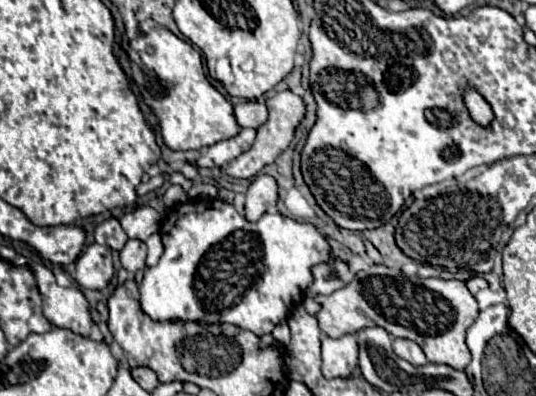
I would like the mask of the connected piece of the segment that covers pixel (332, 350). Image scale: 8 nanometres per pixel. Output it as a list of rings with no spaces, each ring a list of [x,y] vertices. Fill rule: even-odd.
[[[354,335],[342,339],[322,337],[322,373],[326,379],[350,377],[358,367],[358,343]]]

